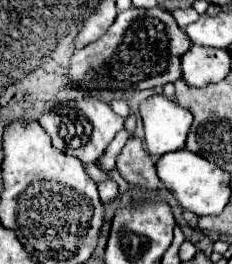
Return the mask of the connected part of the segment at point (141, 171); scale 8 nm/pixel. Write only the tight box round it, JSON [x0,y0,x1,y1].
[116,137,162,191]

